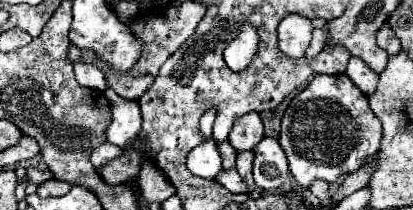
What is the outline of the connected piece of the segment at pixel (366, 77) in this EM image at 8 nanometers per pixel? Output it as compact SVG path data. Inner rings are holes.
M349 60L345 74L347 74L357 86L361 86L361 92L367 92L367 96L369 96L369 94L373 92L373 88L377 86L377 74L373 74L373 70L369 70L369 66L365 66L365 62Z

